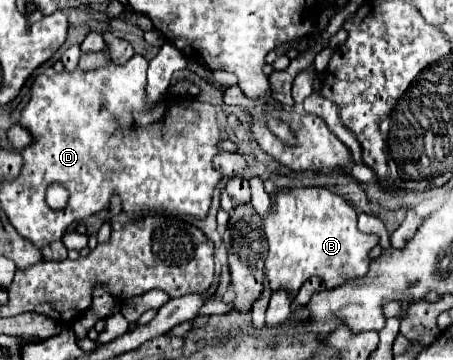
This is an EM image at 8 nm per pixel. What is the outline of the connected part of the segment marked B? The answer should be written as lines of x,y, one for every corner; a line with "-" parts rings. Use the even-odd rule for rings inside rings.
319,187
281,191
277,195
275,207
265,217
265,235
269,241
265,273
271,281
271,289
277,291
279,285
283,285
291,293
291,297
295,297
299,287
313,275
321,277
325,281
327,289
333,289
333,287
345,283
347,279
363,277
371,263
369,251
371,251
371,247
375,247
379,243
377,235
365,235
357,229
357,211
343,197
339,197
327,189
319,189

